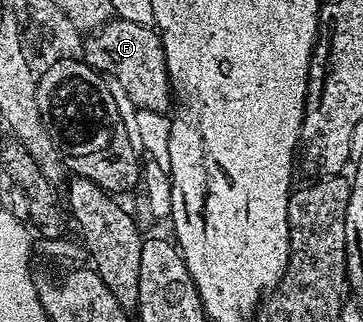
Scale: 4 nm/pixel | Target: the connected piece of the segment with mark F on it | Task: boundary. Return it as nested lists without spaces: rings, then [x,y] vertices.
[[[116,18],[91,31],[87,38],[93,50],[92,69],[122,84],[131,100],[174,100],[172,85],[168,82],[164,45],[152,26],[130,24],[130,20]]]

